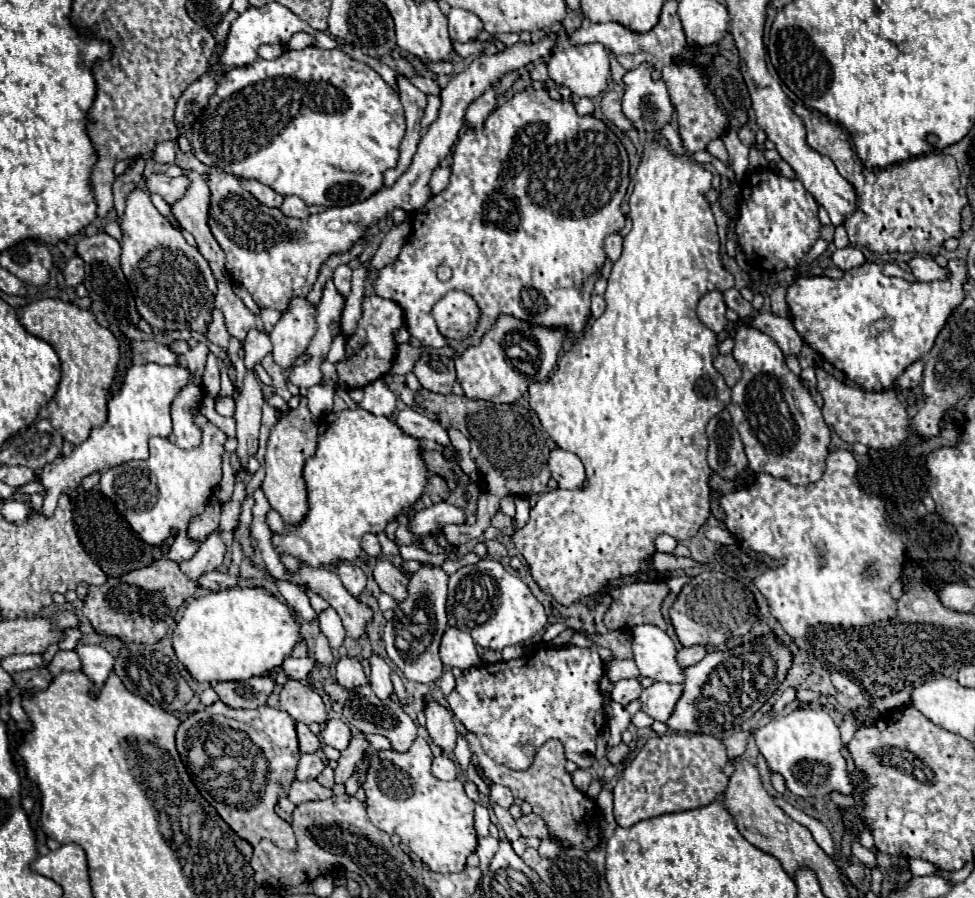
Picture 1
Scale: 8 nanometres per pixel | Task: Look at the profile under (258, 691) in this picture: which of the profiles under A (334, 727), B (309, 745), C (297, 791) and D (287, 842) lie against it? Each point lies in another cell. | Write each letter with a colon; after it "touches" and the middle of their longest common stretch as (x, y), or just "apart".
A: apart
B: apart
C: apart
D: touches (239, 708)

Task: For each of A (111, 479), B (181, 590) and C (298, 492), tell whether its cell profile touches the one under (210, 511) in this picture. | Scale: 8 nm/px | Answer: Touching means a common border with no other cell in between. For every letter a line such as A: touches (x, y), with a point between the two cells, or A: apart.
A: touches (198, 513)
B: apart
C: apart

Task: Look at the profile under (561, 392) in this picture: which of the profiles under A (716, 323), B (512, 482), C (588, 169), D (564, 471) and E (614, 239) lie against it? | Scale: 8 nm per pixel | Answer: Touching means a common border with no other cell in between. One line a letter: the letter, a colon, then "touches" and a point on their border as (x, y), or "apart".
A: touches (699, 318)
B: touches (544, 431)
C: touches (585, 327)
D: touches (581, 463)
E: touches (621, 250)

